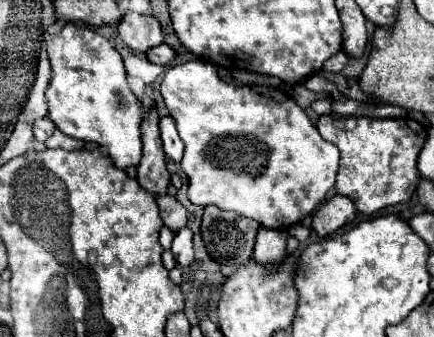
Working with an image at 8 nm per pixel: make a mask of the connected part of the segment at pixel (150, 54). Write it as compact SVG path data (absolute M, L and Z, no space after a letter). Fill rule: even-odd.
M161 43L161 45L147 51L147 59L157 65L169 65L175 59L175 51L173 51L173 47Z

